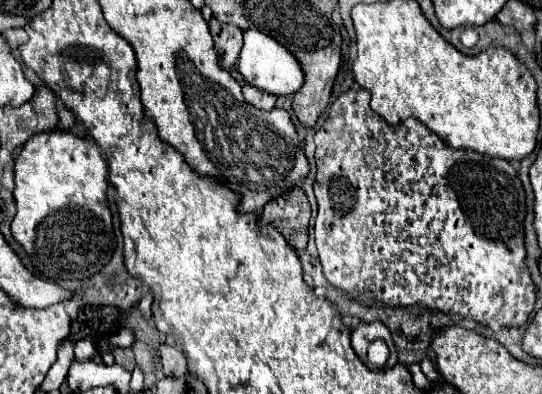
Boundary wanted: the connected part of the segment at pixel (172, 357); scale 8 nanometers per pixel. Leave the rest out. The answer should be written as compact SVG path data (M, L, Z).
M161 343L157 347L157 351L159 351L159 361L161 361L161 367L163 367L163 375L181 377L183 371L187 371L187 359L183 357L183 353L177 347Z

